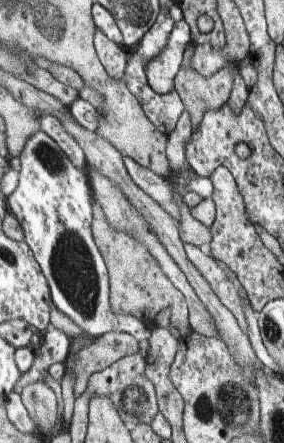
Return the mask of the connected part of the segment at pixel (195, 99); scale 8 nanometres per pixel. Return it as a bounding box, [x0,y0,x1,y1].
[175,42,241,133]

